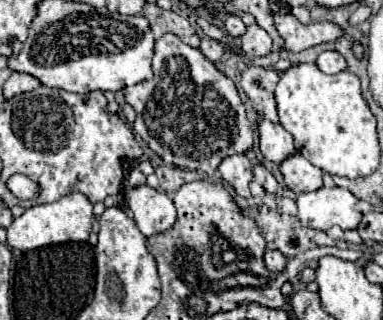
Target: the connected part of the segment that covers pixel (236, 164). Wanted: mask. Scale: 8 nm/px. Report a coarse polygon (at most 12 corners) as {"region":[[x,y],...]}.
{"region":[[245,154],[229,156],[217,168],[243,198],[251,196],[253,164]]}

